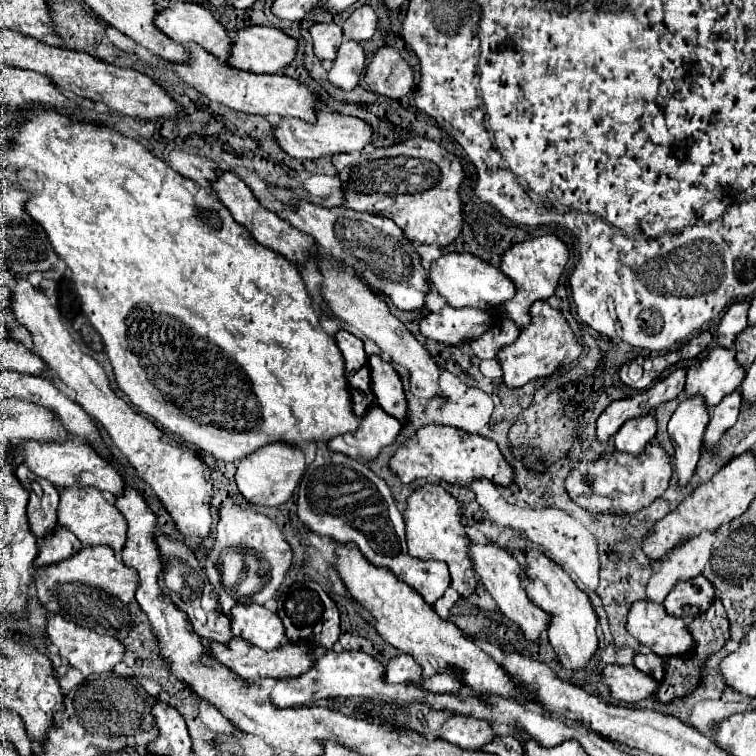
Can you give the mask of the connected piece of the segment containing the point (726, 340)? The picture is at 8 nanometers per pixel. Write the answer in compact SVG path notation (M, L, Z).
M750 299L736 301L734 305L730 305L730 309L726 311L726 315L722 317L718 325L718 343L720 345L732 347L736 335L748 327L748 307L750 307Z

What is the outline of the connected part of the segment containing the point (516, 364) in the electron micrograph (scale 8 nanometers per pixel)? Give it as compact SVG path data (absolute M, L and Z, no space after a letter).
M536 301L530 307L530 325L520 329L518 339L512 345L506 345L498 351L496 359L504 371L502 381L508 387L522 387L532 379L538 377L548 377L552 375L558 367L566 367L578 361L582 355L582 347L576 341L572 329L568 327L566 319L558 309L552 309L546 301Z

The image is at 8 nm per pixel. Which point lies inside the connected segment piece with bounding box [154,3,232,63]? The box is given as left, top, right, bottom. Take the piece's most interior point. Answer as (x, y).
(185, 23)

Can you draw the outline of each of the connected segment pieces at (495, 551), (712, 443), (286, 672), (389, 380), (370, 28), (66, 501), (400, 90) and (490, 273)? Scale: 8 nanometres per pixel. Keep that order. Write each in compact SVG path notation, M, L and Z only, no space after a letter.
M472 541L470 547L468 547L468 557L472 559L476 575L480 577L480 581L484 583L484 587L488 589L492 599L496 601L498 609L524 631L528 641L540 641L542 633L548 629L550 615L546 615L540 607L536 607L528 599L526 589L522 587L522 581L520 581L520 577L524 575L520 563L506 549L502 549L498 543L492 543L492 541L490 543L476 543L476 541Z
M736 389L734 393L726 395L714 409L712 409L712 417L710 417L710 423L706 427L706 433L704 433L704 443L708 447L716 447L716 443L720 441L720 437L724 435L726 429L730 429L736 419L738 419L738 413L740 413L740 407L742 407L742 393L740 389Z
M236 637L228 645L210 643L210 655L216 657L222 665L234 669L234 673L238 673L240 677L250 679L250 681L258 681L262 677L274 677L274 679L298 677L298 675L306 673L306 669L310 669L310 665L314 665L314 661L316 661L314 649L310 649L310 645L306 645L306 641L294 641L288 645L280 645L278 649L272 649L272 651L264 651L260 647L254 647L246 639L236 639Z
M370 355L368 365L370 365L370 381L372 381L372 393L376 397L376 403L386 413L390 413L392 417L404 423L406 399L404 399L404 389L402 389L398 373L380 355Z
M362 5L356 11L352 11L352 15L344 21L342 25L342 33L344 39L350 41L368 41L376 31L376 13L370 5Z
M74 485L60 491L58 523L72 531L82 545L108 545L114 549L114 553L120 553L126 541L126 521L122 513L110 505L98 489L92 487Z
M382 47L366 67L364 81L374 93L400 99L414 87L414 73L396 49Z
M446 253L440 259L436 259L430 265L428 271L430 285L436 287L436 291L446 297L450 307L476 307L476 309L492 309L508 299L514 297L514 285L506 275L482 259L470 255L470 253Z

